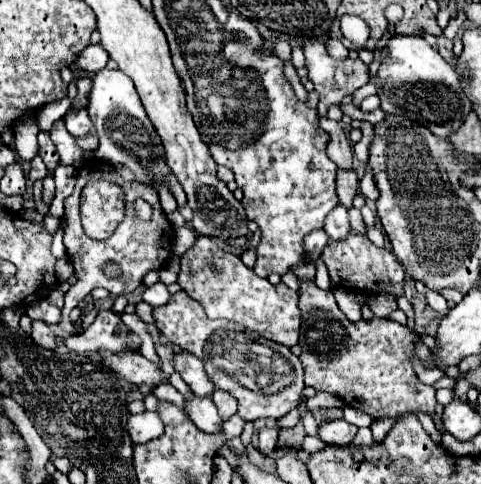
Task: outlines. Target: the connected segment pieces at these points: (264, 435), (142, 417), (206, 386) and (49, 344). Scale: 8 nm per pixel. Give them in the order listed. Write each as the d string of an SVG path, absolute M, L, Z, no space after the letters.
M270 427L260 429L260 453L264 457L270 457L276 451L276 443L278 443L278 429Z
M144 411L140 415L128 417L128 435L134 445L148 443L164 433L164 423L154 411Z
M180 351L174 355L174 369L176 373L180 373L180 377L184 379L184 383L192 389L194 395L210 395L214 391L212 381L208 379L204 365L198 357L194 357L192 353Z
M34 321L32 323L32 341L48 351L56 351L56 341L54 341L54 333L50 331L50 325L46 325L44 321Z

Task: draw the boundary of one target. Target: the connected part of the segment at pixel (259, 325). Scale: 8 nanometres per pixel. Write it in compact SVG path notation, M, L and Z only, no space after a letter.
M198 237L196 243L182 255L182 269L178 273L180 287L196 299L210 319L230 319L246 329L260 333L264 339L292 347L300 335L300 309L298 293L288 285L272 285L264 277L256 277L242 259L230 251L224 251L210 237Z

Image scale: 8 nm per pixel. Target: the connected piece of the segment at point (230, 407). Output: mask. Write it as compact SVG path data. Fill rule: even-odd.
M214 391L212 397L214 397L214 403L218 407L222 421L228 421L236 413L236 399L230 397L230 393L222 393L222 391Z

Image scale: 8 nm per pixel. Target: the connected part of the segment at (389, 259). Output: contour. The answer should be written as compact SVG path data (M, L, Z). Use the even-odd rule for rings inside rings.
M350 229L348 239L334 241L330 239L322 251L322 261L328 269L332 287L344 287L350 291L366 291L366 293L390 293L394 297L404 295L404 265L396 259L396 255L388 249L378 249L366 235L354 233Z

